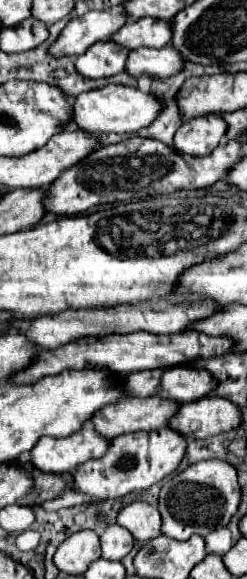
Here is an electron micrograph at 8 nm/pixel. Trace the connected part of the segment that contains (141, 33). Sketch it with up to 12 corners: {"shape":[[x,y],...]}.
{"shape":[[129,18],[113,40],[129,50],[161,48],[173,22]]}

